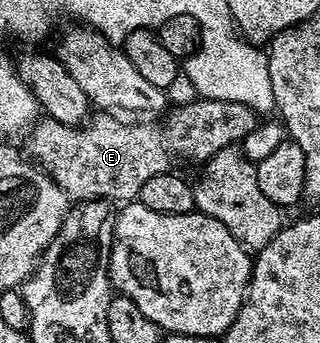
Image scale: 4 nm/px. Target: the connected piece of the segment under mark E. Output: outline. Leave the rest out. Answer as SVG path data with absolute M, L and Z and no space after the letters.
M203 98L169 107L161 124L123 124L119 115L96 115L86 126L40 118L27 133L27 155L76 202L135 201L143 184L154 174L169 171L176 159L207 162L223 147L239 145L258 123L258 113L250 105Z

